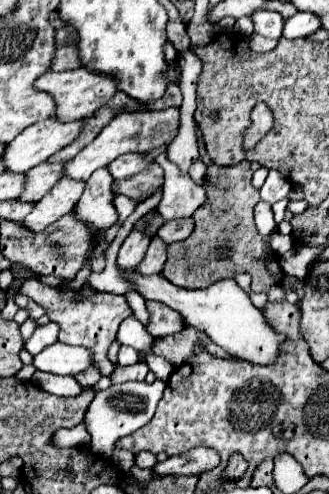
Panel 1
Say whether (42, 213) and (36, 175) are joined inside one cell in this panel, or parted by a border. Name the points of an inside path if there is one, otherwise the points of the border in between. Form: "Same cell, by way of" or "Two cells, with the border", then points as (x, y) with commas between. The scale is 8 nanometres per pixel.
Two cells, with the border (34, 203), (42, 199), (65, 176)

